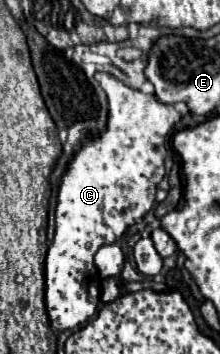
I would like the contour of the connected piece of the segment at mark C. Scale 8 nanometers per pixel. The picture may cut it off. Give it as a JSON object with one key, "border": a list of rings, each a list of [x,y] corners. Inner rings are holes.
{"border":[[[97,73],[95,79],[103,87],[103,91],[107,91],[109,125],[107,131],[101,133],[97,139],[87,139],[83,143],[83,149],[75,153],[73,163],[61,181],[55,217],[55,239],[49,245],[45,259],[45,305],[51,327],[57,333],[73,329],[89,321],[89,317],[97,313],[97,305],[101,299],[101,275],[93,265],[93,257],[103,245],[113,243],[117,237],[121,237],[127,227],[139,221],[153,207],[157,185],[165,175],[163,161],[167,155],[167,141],[171,139],[175,125],[187,113],[185,103],[159,103],[153,95],[131,89],[107,73]]]}

